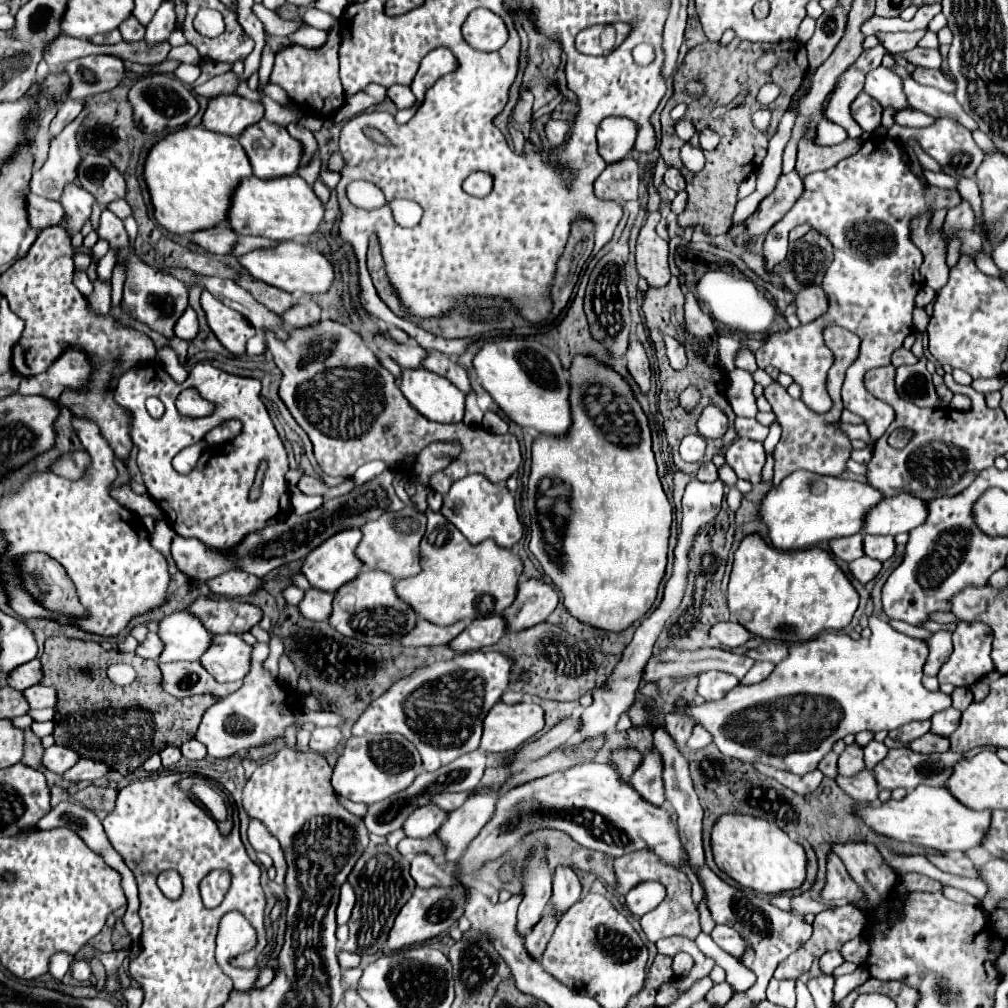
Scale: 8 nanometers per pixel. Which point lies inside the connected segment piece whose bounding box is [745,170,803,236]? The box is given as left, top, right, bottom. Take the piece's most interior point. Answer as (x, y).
(773, 207)

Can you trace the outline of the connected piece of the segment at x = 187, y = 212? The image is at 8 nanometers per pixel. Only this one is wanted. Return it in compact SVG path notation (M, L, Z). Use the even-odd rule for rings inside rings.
M183 128L157 142L145 164L145 182L157 222L173 234L193 234L227 220L231 196L243 178L253 174L237 138L197 128Z

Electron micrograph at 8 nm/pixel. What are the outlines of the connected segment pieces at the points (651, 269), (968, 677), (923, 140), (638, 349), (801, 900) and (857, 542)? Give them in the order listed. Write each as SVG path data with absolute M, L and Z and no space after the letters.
M651 214L647 218L639 232L635 250L637 272L647 280L649 286L665 286L671 278L667 268L667 242L661 240L661 236L655 232L657 222L659 214Z
M959 622L953 632L953 654L939 670L939 682L949 682L953 686L971 686L991 670L995 670L991 660L993 630L983 622Z
M939 118L933 126L921 128L921 130L919 130L919 144L921 144L921 148L923 148L931 158L935 158L935 160L945 168L945 172L951 174L951 176L967 176L967 178L973 178L977 166L979 166L981 160L983 160L983 152L981 152L981 148L975 144L975 140L971 138L971 132L969 132L967 128L963 128L959 122L951 120L951 118Z
M631 332L629 338L629 350L627 350L627 368L633 376L633 380L639 384L639 388L643 392L649 390L649 378L651 378L651 370L649 370L649 360L647 360L647 352L643 348L643 344L639 342L639 338L635 336L635 332Z
M809 894L791 896L791 912L795 912L795 914L801 914L801 916L805 916L805 914L809 914L809 912L819 914L819 912L823 912L823 910L827 910L827 908L829 908L827 904L813 900Z
M855 534L855 536L831 540L829 546L831 546L831 552L837 558L845 560L845 562L853 562L853 560L857 560L857 558L861 558L865 554L863 552L863 534Z

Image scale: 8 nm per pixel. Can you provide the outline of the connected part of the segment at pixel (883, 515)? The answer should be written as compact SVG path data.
M899 494L893 498L885 498L879 506L867 512L863 532L865 534L891 534L897 536L901 532L911 532L927 520L927 502L911 496Z

